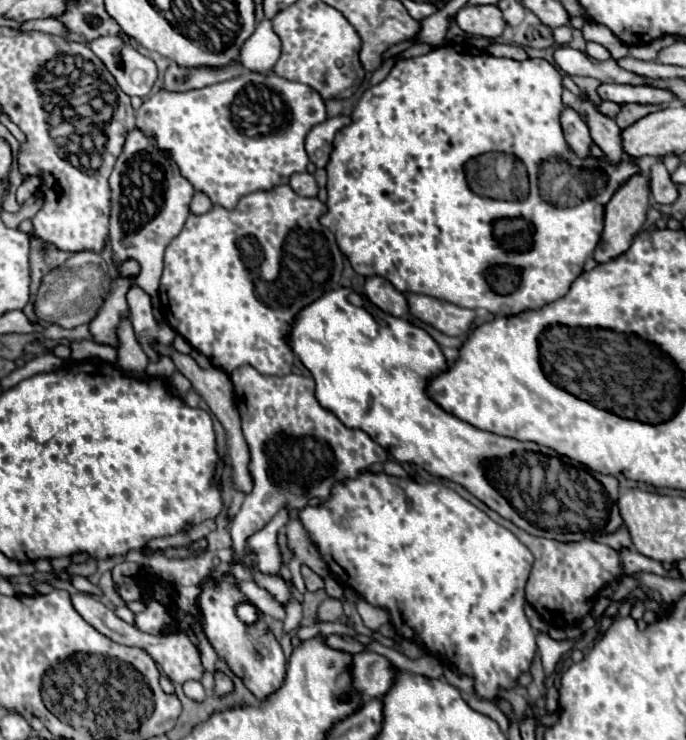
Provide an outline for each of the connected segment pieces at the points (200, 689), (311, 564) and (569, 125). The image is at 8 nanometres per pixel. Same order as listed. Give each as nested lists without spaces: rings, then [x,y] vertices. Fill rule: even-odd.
[[[188,680],[184,684],[184,694],[196,702],[204,702],[206,700],[206,690],[198,680]]]
[[[290,520],[286,524],[286,538],[288,538],[288,548],[292,552],[292,560],[290,560],[290,572],[292,572],[292,582],[298,588],[298,592],[306,592],[304,586],[304,578],[300,574],[302,566],[308,566],[312,572],[320,574],[320,576],[328,576],[330,570],[328,566],[322,562],[316,546],[310,542],[310,538],[306,538],[306,530],[302,530],[302,524],[298,520]]]
[[[564,108],[560,112],[560,122],[562,122],[562,130],[564,130],[564,136],[566,136],[566,142],[568,146],[578,154],[578,156],[588,156],[588,150],[590,150],[590,144],[592,144],[592,138],[590,138],[590,132],[588,132],[588,126],[586,122],[580,118],[580,114],[572,108]]]

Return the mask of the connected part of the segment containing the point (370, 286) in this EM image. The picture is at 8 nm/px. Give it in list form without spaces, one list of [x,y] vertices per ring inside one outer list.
[[[380,276],[368,278],[364,284],[364,294],[382,312],[398,316],[398,318],[408,318],[406,296],[402,292],[394,290],[394,286],[390,286],[390,282],[386,282],[386,278],[380,278]]]

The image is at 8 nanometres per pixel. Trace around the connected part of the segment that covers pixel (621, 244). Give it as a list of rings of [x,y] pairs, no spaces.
[[[634,176],[630,178],[616,194],[614,198],[606,204],[606,220],[604,220],[604,238],[598,242],[596,250],[594,250],[594,260],[598,264],[602,262],[610,262],[614,258],[618,258],[620,254],[624,254],[630,248],[630,242],[634,238],[634,234],[640,230],[640,226],[644,224],[646,218],[646,210],[648,210],[648,200],[650,200],[650,184],[648,184],[648,176]]]

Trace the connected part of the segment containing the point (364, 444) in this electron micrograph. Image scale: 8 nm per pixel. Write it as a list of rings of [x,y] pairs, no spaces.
[[[242,366],[230,374],[236,390],[236,404],[242,418],[242,432],[250,446],[250,472],[254,476],[254,490],[246,496],[236,514],[232,536],[232,562],[224,574],[234,580],[234,586],[246,594],[264,614],[284,620],[284,608],[274,602],[266,590],[254,584],[250,572],[244,570],[242,558],[248,550],[248,538],[260,532],[272,516],[282,508],[296,508],[308,504],[310,498],[328,498],[330,486],[336,480],[354,478],[360,470],[374,462],[386,462],[388,452],[378,446],[366,432],[346,428],[332,412],[322,408],[314,398],[314,380],[310,376],[264,376],[252,366]]]

